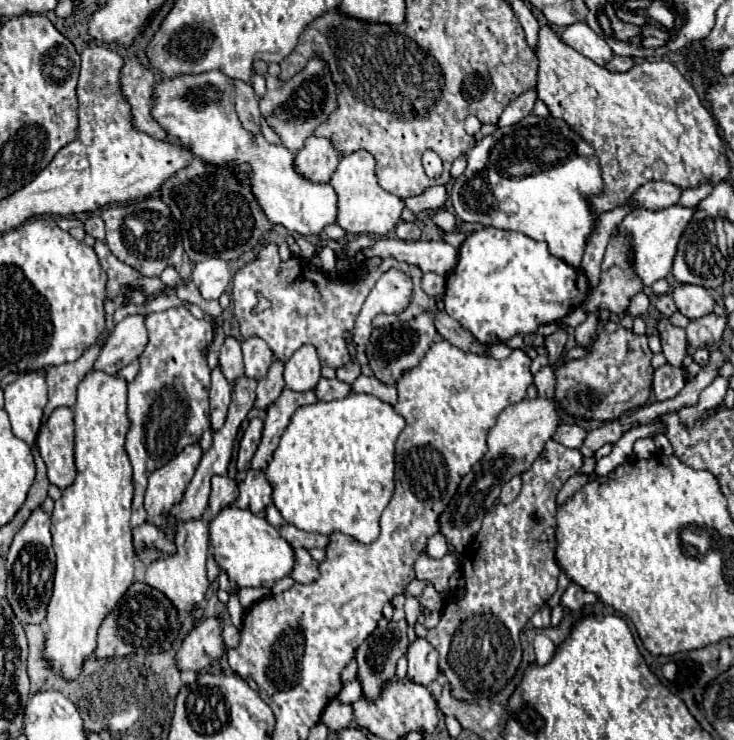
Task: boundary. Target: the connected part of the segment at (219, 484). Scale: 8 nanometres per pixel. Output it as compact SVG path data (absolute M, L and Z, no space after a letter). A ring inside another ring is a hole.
M214 476L212 478L212 494L210 494L210 512L216 516L220 508L234 504L238 496L238 486L228 476Z

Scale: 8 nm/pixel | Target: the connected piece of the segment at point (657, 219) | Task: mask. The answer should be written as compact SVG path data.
M674 204L670 208L662 208L662 210L636 208L618 224L620 234L630 232L630 236L632 236L634 268L646 286L652 286L656 280L666 278L672 272L672 260L676 256L676 246L680 242L680 236L684 234L684 228L690 224L694 212L696 212L696 208L686 208L686 206L678 206L678 204Z

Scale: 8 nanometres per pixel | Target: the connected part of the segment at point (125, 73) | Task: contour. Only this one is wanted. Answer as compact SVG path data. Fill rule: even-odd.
M136 56L126 58L120 70L120 90L130 104L132 126L140 132L150 134L156 140L168 140L168 134L160 124L150 116L152 108L152 90L154 90L154 72L150 66L144 66Z

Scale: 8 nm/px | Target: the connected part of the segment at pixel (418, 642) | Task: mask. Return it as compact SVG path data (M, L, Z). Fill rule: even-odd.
M416 638L408 646L408 678L412 682L428 686L438 676L438 652L426 638Z

